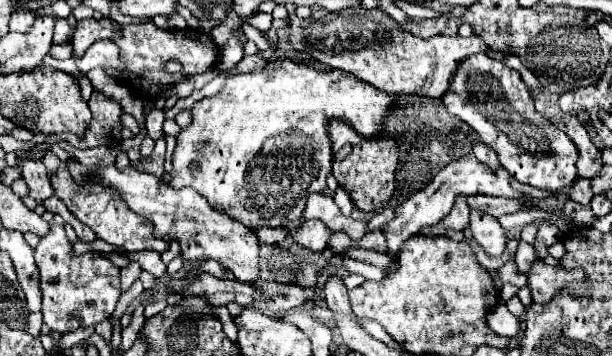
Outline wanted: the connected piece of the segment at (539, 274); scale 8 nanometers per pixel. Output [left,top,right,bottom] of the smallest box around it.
[527,261,587,303]

